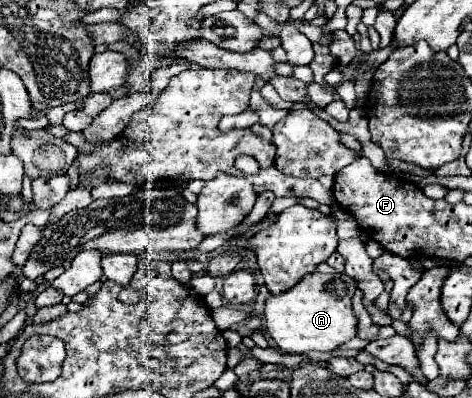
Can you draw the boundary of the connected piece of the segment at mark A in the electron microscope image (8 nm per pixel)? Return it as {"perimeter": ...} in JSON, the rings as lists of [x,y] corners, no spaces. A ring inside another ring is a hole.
{"perimeter":[[[313,272],[289,292],[267,298],[265,328],[277,348],[285,354],[303,354],[311,350],[331,352],[357,336],[357,318],[353,316],[353,294],[355,282],[345,272]]]}

